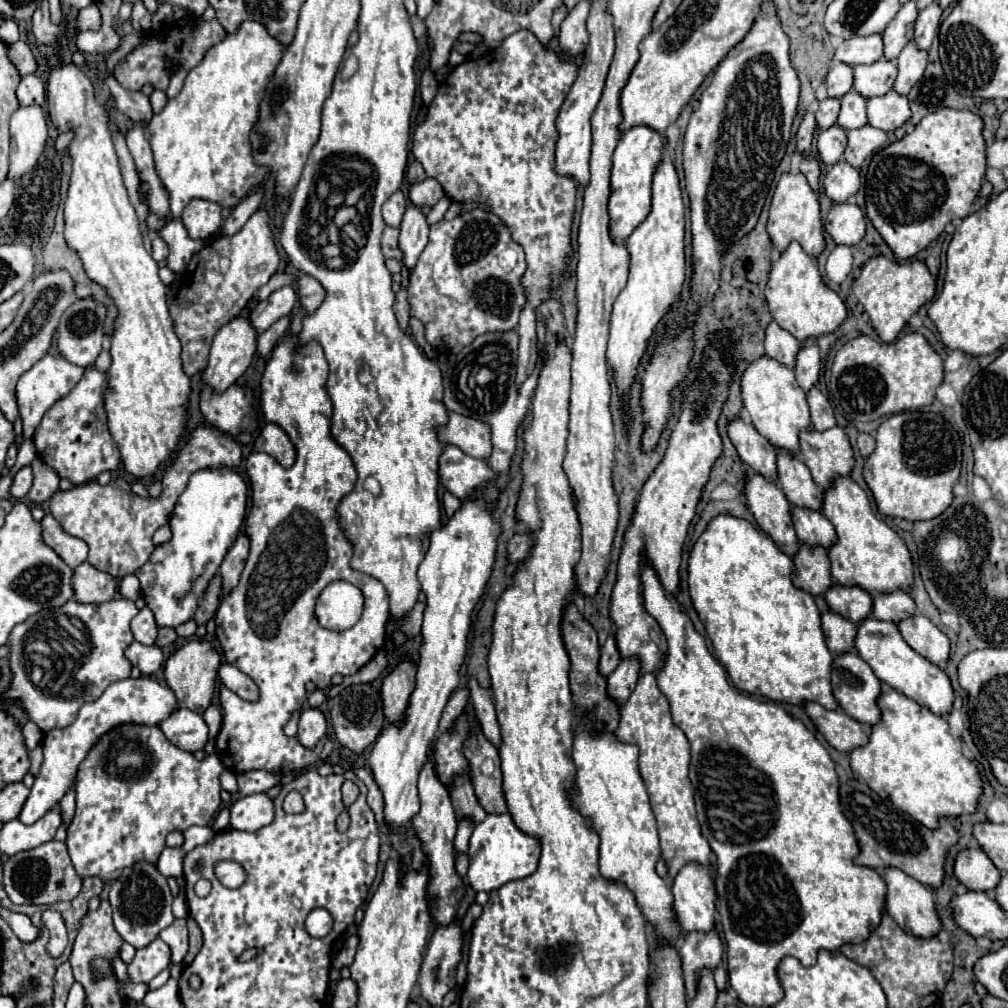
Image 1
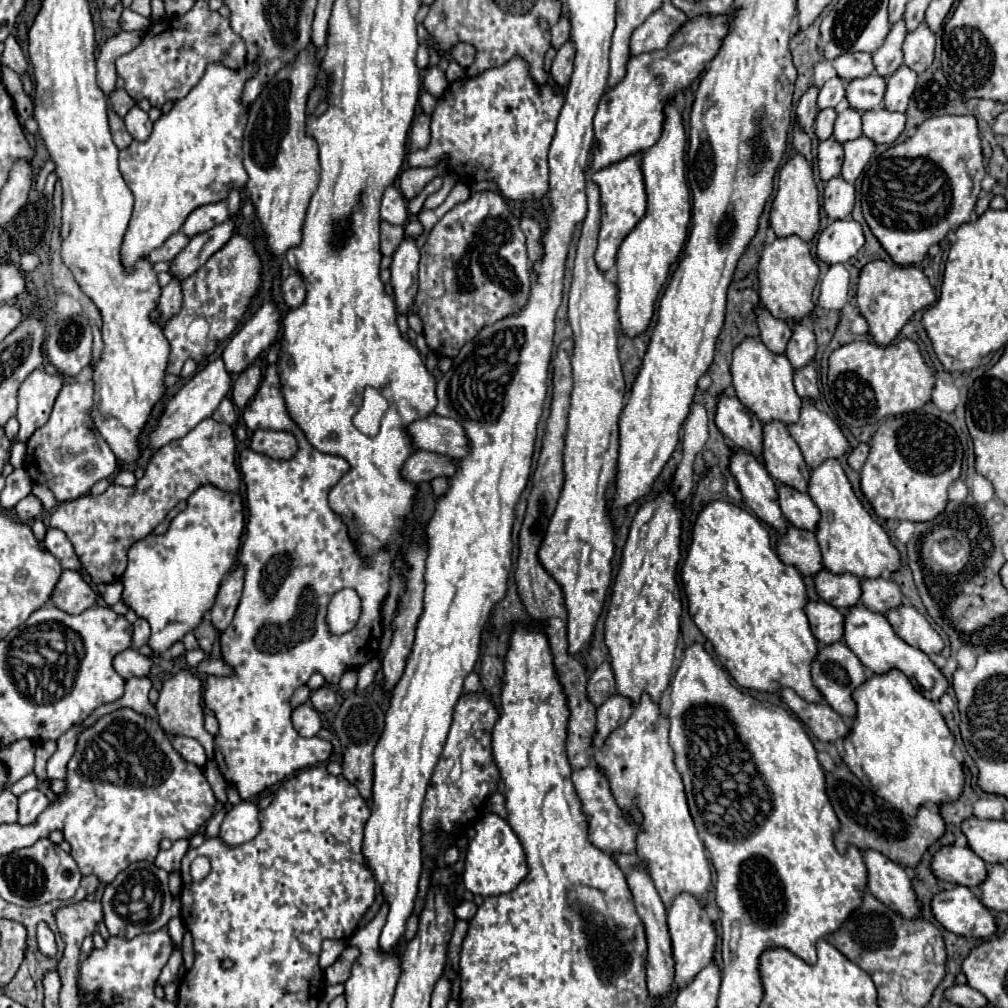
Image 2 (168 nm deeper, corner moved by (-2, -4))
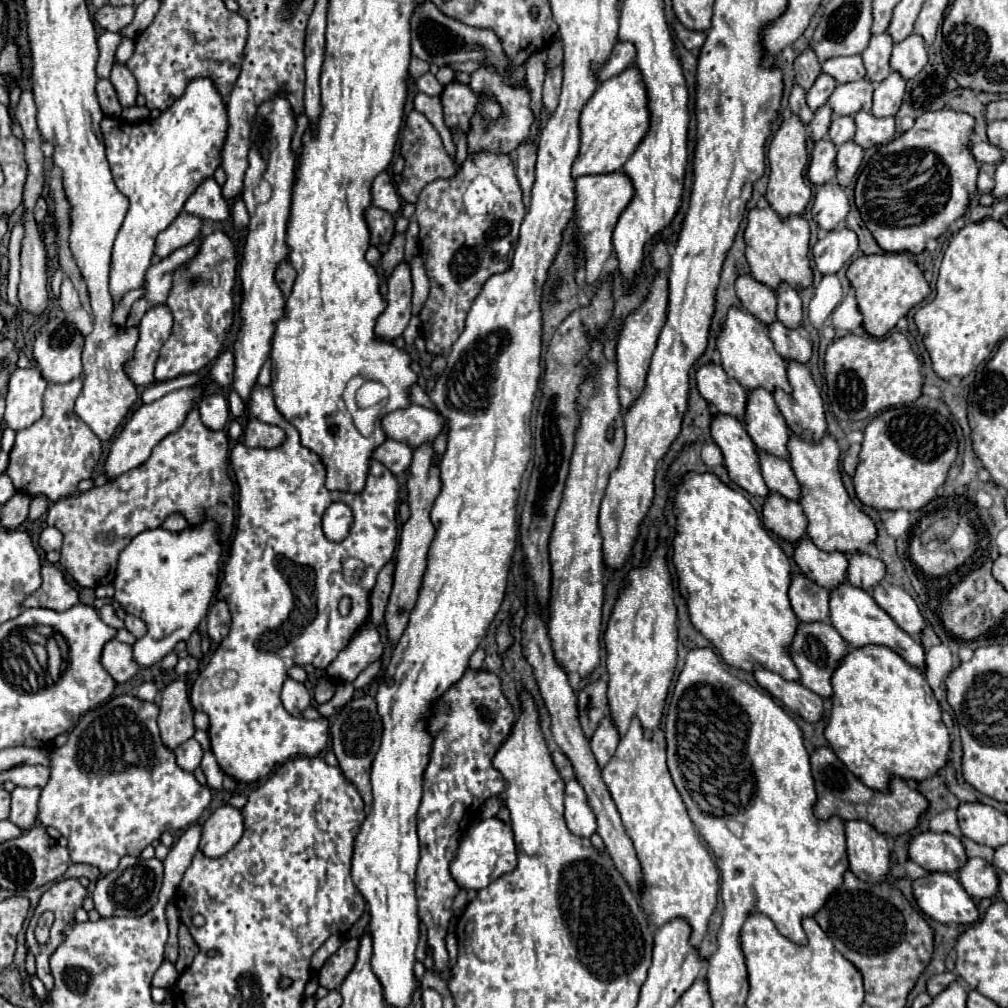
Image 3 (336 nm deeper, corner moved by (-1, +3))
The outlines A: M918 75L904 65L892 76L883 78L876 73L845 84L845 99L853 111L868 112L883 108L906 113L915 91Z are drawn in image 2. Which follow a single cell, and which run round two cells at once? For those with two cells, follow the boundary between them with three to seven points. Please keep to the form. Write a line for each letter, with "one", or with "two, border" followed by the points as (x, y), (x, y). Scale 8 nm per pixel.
A: two, border (886, 78), (883, 94), (884, 106)

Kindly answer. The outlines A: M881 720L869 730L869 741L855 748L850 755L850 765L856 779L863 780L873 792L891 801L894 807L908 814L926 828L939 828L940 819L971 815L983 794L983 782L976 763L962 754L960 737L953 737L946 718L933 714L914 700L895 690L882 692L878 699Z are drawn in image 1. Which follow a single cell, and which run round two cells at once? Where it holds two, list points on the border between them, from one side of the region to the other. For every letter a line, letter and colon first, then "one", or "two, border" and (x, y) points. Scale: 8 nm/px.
A: one

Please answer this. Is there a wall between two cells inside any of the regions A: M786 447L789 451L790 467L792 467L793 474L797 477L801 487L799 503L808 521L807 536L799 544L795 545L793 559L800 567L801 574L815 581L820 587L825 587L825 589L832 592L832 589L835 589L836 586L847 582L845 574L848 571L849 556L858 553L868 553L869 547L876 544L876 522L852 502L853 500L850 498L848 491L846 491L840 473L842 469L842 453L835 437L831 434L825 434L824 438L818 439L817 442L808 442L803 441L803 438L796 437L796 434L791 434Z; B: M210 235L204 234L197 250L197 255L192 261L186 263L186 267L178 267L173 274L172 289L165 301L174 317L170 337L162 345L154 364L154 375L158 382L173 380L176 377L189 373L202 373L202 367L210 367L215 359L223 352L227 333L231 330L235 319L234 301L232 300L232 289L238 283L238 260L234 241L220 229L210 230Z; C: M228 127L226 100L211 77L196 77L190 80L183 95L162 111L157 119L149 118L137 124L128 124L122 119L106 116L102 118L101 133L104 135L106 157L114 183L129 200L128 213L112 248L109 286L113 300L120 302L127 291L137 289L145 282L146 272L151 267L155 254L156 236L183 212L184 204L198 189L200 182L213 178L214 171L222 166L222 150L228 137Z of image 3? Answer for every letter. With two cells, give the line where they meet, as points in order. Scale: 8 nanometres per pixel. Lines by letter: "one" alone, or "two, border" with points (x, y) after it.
A: two, border (806, 537), (819, 548), (826, 551), (844, 552), (848, 556)
B: one
C: one

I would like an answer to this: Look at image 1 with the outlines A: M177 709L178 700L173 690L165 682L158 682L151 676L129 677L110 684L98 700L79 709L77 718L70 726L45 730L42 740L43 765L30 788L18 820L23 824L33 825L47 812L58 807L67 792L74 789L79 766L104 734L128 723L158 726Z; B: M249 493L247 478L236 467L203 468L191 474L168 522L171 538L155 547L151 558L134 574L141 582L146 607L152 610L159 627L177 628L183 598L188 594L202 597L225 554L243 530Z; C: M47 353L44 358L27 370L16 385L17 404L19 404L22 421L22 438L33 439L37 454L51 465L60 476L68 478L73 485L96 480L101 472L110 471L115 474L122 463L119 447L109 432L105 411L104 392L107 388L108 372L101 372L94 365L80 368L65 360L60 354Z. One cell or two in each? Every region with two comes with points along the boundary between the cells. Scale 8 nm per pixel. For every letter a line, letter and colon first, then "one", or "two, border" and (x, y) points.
A: one
B: one
C: two, border (84, 369), (74, 386), (42, 416), (33, 430), (32, 437)

